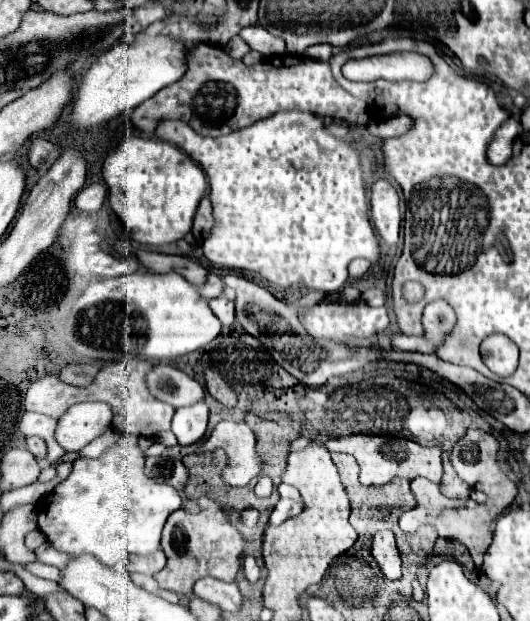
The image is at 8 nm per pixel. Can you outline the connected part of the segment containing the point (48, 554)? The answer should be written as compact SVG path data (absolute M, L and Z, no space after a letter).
M44 543L40 547L35 550L36 557L39 561L53 565L56 567L56 562L60 562L58 564L58 568L62 570L69 562L70 555L66 553L60 553L56 551L53 547L50 547L48 543Z

